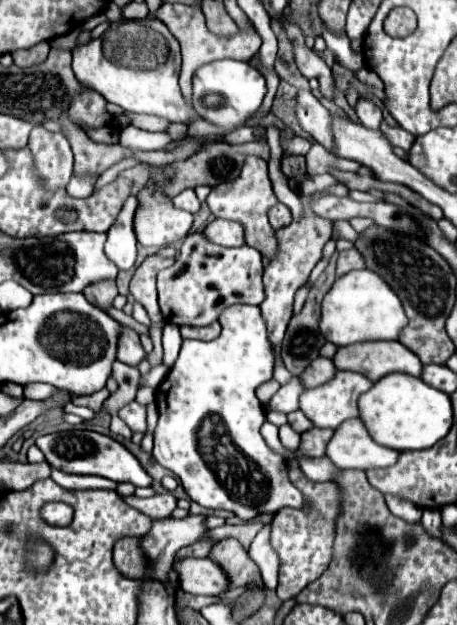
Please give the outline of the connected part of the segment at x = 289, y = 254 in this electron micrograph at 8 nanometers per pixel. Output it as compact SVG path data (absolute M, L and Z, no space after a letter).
M321 193L301 197L303 209L305 209L305 219L293 221L289 227L277 231L279 253L277 253L277 257L273 257L273 259L269 261L269 265L265 267L265 275L263 275L265 299L263 299L263 303L259 305L259 309L261 309L261 315L263 315L263 319L265 319L265 325L267 325L267 335L269 335L273 353L275 353L277 343L283 341L287 323L289 323L289 319L291 319L291 315L293 315L293 297L295 297L295 291L309 279L309 273L313 271L313 267L315 267L317 261L321 259L323 245L331 239L331 221L313 215L311 209L309 209L311 199L313 199L313 197L319 197L319 195L321 195Z

